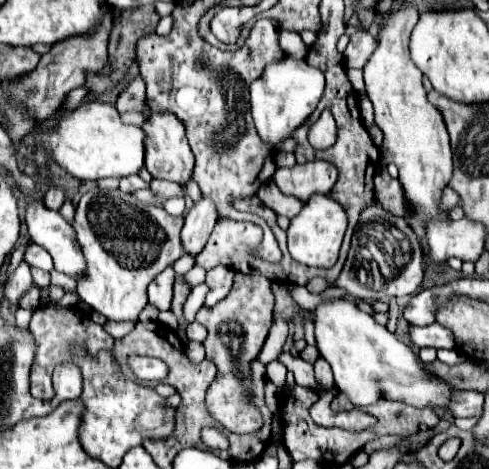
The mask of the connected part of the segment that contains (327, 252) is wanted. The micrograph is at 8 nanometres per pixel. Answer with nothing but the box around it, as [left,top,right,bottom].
[287,195,347,267]

